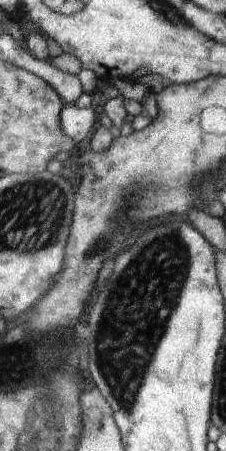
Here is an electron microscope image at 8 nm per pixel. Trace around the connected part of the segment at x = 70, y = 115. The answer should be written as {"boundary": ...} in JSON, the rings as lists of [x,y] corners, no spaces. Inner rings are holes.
{"boundary":[[[65,105],[59,115],[63,133],[71,137],[75,143],[81,143],[95,125],[97,118],[95,111],[94,107],[77,108],[73,105]]]}

